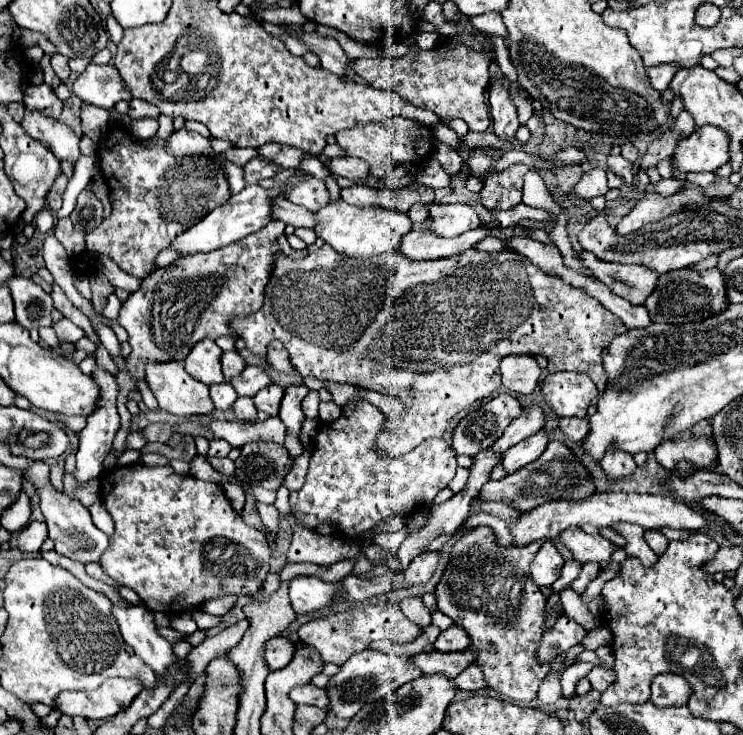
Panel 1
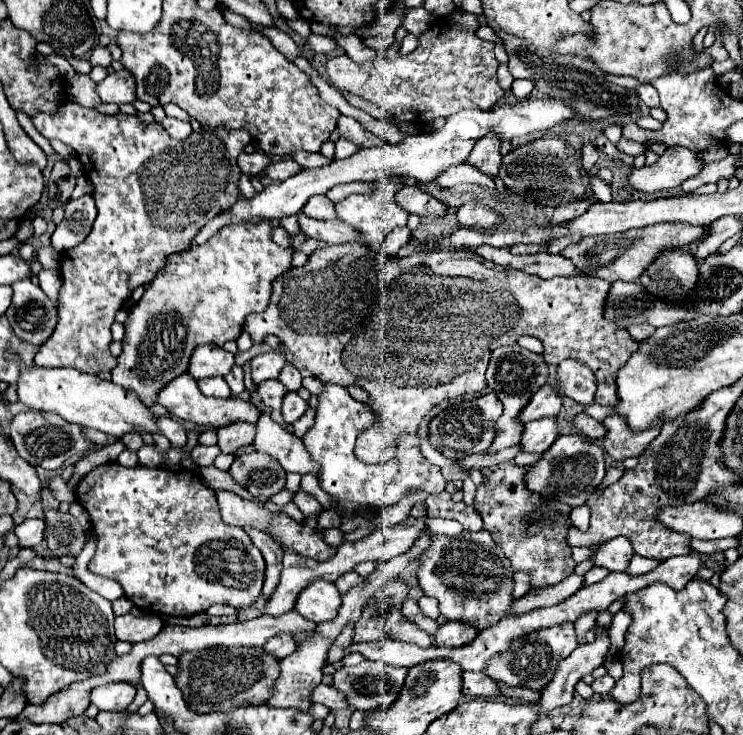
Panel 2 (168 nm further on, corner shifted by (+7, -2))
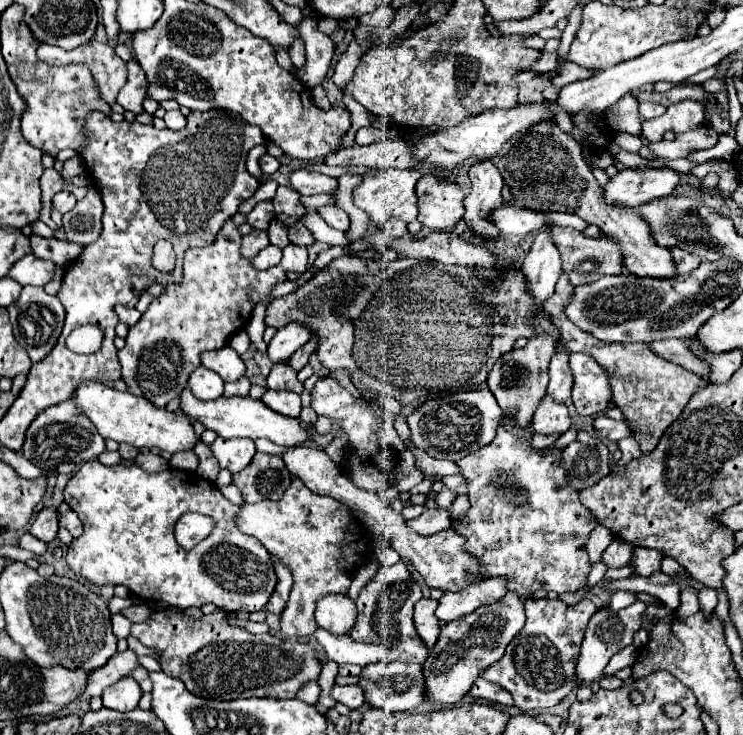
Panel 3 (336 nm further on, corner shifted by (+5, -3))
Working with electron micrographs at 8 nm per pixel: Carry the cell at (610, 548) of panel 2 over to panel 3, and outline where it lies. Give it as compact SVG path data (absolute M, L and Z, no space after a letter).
M636 548L630 564L634 566L634 572L640 576L650 576L660 570L664 554L660 550L650 550L650 548Z

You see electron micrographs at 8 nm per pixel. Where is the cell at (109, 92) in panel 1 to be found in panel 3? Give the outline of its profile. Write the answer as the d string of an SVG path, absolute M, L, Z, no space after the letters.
M132 60L132 62L128 62L128 82L124 84L124 88L118 94L118 104L124 110L142 114L144 112L144 108L142 108L144 96L146 96L146 78L144 78L138 62Z

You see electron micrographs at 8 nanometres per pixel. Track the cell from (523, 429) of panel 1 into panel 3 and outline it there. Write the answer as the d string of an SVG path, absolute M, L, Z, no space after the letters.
M560 342L560 346L554 352L554 358L550 362L550 384L548 384L548 394L556 402L566 402L570 398L570 390L574 384L574 376L570 374L568 358L570 358L570 354L564 350L564 344Z

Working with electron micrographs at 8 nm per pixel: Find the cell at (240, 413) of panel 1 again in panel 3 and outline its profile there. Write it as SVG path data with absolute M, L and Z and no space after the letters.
M218 436L210 448L212 448L212 454L216 456L220 468L230 470L232 474L236 474L238 470L244 470L256 454L254 440L250 440L250 438L226 440L226 438Z

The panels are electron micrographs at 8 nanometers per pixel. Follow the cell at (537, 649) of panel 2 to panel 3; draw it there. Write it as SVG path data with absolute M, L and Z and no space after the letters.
M540 598L540 600L524 600L526 606L526 624L518 632L518 636L508 644L506 654L500 662L484 670L484 678L502 686L514 696L514 702L520 710L544 710L560 704L576 686L576 662L580 656L580 646L584 638L584 630L592 612L596 612L595 604L590 600L568 606L559 598Z

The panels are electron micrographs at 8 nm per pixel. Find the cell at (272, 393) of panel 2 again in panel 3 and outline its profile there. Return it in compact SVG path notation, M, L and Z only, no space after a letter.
M284 362L284 366L272 366L266 384L270 390L292 390L298 394L304 390L303 384L296 378L296 370L290 366L290 362Z

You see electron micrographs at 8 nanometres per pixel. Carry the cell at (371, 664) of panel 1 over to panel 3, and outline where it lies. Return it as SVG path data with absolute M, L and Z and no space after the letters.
M376 662L364 666L360 674L360 688L366 694L366 702L386 712L414 712L426 702L426 684L422 678L422 664L406 662Z

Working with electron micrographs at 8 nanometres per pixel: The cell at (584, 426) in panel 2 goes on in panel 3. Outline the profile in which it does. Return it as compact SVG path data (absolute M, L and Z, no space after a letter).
M598 416L598 418L594 418L594 428L596 428L596 432L598 432L602 438L614 440L614 442L618 442L618 440L622 440L622 438L626 438L626 436L632 436L632 430L630 430L630 426L628 426L624 420L618 422L618 420L612 420L612 418L608 418L608 416Z

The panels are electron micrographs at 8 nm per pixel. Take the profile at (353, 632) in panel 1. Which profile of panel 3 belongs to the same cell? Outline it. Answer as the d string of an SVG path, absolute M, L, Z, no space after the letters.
M398 560L394 566L380 566L378 574L362 588L356 600L358 618L354 628L350 630L350 638L354 638L354 642L374 642L386 646L390 650L392 660L422 664L428 658L428 650L424 642L418 638L412 622L414 604L420 598L422 598L422 588L410 576L404 560Z

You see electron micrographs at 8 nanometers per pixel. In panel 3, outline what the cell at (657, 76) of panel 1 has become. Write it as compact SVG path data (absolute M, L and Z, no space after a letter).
M642 102L640 108L638 108L638 112L640 112L640 114L638 114L640 120L646 122L646 120L652 120L652 118L656 118L656 116L662 116L662 114L666 112L666 106L656 104L656 102Z

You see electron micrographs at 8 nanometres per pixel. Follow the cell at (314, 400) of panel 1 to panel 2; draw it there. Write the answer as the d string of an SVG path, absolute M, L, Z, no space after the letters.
M286 393L284 403L282 403L282 417L286 423L294 423L300 419L308 409L308 403L298 395L298 393Z

